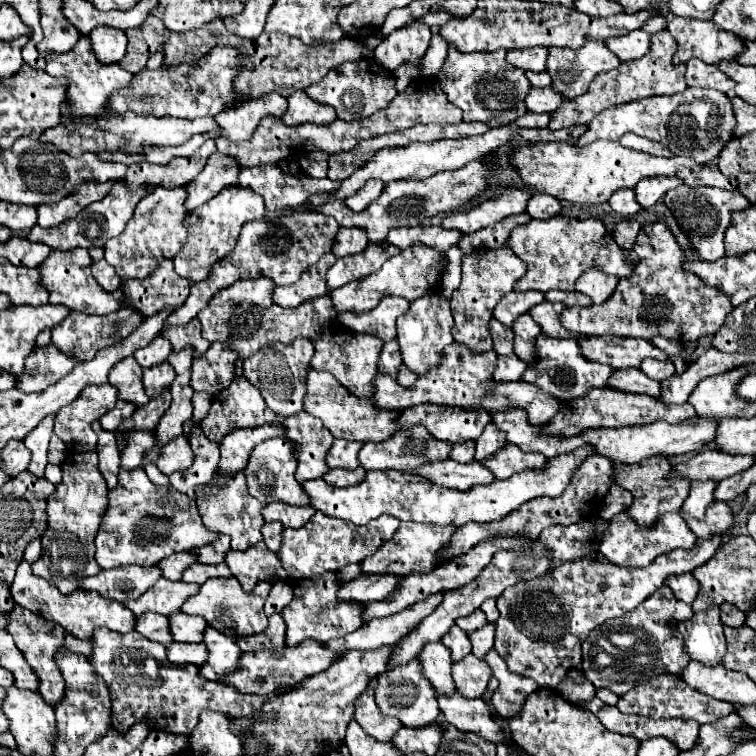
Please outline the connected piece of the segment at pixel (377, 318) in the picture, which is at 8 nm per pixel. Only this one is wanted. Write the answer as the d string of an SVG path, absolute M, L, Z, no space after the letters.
M387 296L371 312L363 312L363 314L345 312L343 316L337 316L337 320L353 332L371 334L371 336L381 338L383 342L389 342L397 338L395 320L407 310L409 310L409 300Z

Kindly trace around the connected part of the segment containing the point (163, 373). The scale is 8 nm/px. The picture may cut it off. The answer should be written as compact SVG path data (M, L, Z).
M163 362L155 368L147 368L143 372L143 384L145 384L145 392L149 398L157 398L165 390L169 390L173 380L175 380L175 370L171 368L169 362Z

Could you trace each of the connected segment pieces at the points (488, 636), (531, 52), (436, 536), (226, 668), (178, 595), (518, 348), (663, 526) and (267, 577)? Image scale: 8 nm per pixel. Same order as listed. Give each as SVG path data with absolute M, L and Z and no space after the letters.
M485 624L483 628L469 634L469 640L473 644L471 652L475 656L479 656L479 660L483 660L485 654L493 648L493 636L495 636L495 626L493 624Z
M523 48L523 50L509 50L507 52L507 62L515 68L521 70L531 70L531 72L543 72L545 70L545 60L547 60L547 48Z
M401 524L399 532L379 546L379 552L363 560L363 572L367 574L397 574L407 576L411 572L431 572L437 566L439 552L451 542L455 526L435 526L435 524Z
M207 626L203 642L209 648L209 660L201 666L201 672L207 676L207 680L219 680L237 670L237 660L243 656L243 652L233 636L223 636L215 628Z
M159 578L153 588L149 588L137 600L129 600L127 606L135 612L135 616L141 616L143 612L157 612L157 614L171 616L181 612L181 604L190 596L197 594L199 587L194 583L171 582Z
M523 314L519 316L519 320L515 320L513 332L515 332L515 354L521 360L527 360L527 364L537 364L535 342L537 336L541 334L539 324L535 324L535 320L529 314Z
M619 512L617 516L611 518L611 524L609 524L609 528L603 534L603 540L599 544L599 552L615 564L647 566L655 560L655 556L669 554L677 548L691 550L691 548L695 548L695 544L697 544L697 536L691 532L679 513L667 513L659 516L653 528L639 528L627 512Z
M263 542L247 548L245 552L229 550L225 556L225 564L233 572L233 576L243 584L249 592L255 582L265 580L269 584L287 580L287 570L281 566L281 560L275 552L271 552Z

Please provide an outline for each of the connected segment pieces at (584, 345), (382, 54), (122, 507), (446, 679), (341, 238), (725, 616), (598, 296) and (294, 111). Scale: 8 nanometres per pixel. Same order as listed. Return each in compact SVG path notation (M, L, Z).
M591 336L587 340L579 340L583 356L587 360L595 360L601 364L609 364L613 368L639 368L645 358L665 360L657 346L649 340L635 338L615 338L615 336Z
M407 24L381 40L381 44L375 48L375 60L387 70L395 70L403 62L413 62L419 66L421 56L429 48L429 42L431 28L427 24Z
M143 468L121 470L117 488L109 490L109 504L95 536L95 560L103 568L119 568L127 564L151 566L173 552L211 544L219 536L219 532L205 528L193 498L175 492L169 500L169 486L153 486Z
M441 642L427 644L427 648L423 648L423 652L419 654L419 662L423 664L423 672L427 680L431 680L431 684L439 694L453 696L457 692L455 682L451 678L453 662L447 648Z
M339 228L331 252L337 258L345 258L345 256L363 252L363 248L367 248L367 244L369 244L367 230L363 232L363 228Z
M721 604L721 620L725 626L731 626L731 628L739 628L745 624L745 614L739 612L735 606L731 604Z
M591 270L591 272L583 272L583 276L579 278L579 284L575 288L579 292L587 294L593 300L593 304L603 304L613 296L617 284L619 284L619 278L607 276L599 270Z
M305 92L291 94L287 98L287 102L289 102L289 108L287 108L285 116L283 116L283 122L287 126L299 126L299 124L305 124L305 122L331 124L333 120L337 120L335 108L311 100Z

